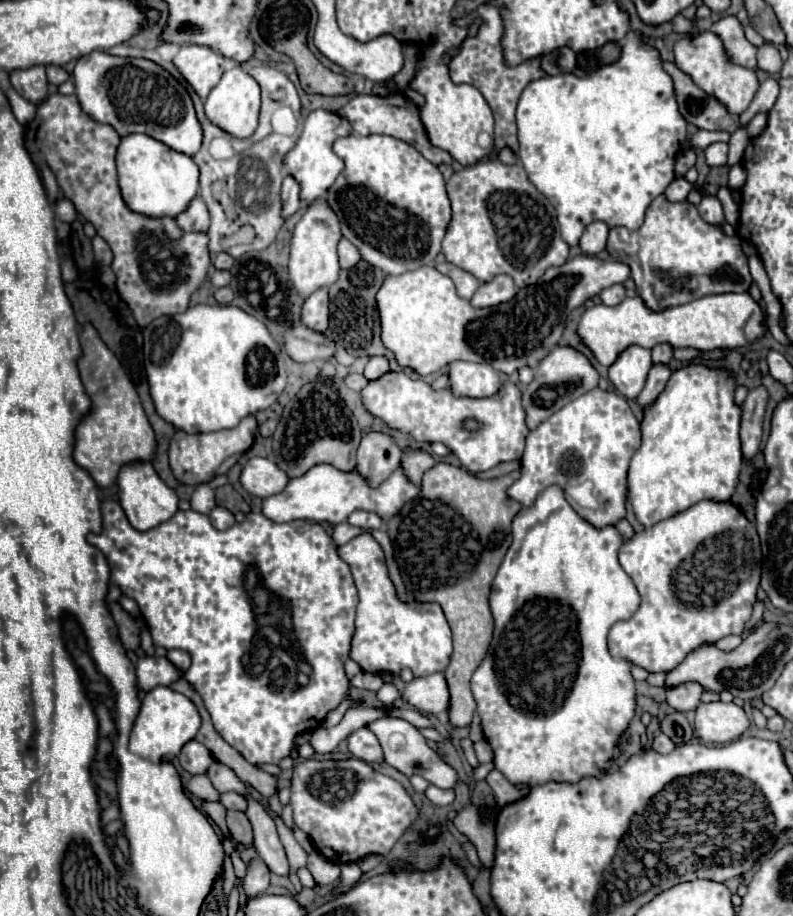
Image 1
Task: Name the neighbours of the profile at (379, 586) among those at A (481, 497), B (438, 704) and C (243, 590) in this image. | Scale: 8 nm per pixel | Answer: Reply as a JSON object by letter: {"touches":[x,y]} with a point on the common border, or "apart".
{"A":{"touches":[447,623]},"B":{"touches":[429,675]},"C":{"touches":[357,593]}}

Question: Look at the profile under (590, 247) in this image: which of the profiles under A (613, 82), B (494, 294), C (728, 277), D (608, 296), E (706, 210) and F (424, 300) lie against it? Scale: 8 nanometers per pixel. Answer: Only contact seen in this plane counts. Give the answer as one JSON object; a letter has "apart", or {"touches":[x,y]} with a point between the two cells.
{"A":{"touches":[592,223]},"B":"apart","C":{"touches":[607,239]},"D":"apart","E":"apart","F":{"touches":[590,255]}}

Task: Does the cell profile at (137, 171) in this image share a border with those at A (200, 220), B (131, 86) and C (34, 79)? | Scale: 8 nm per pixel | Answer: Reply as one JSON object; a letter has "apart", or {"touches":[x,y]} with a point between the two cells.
{"A":{"touches":[185,208]},"B":{"touches":[159,141]},"C":"apart"}

